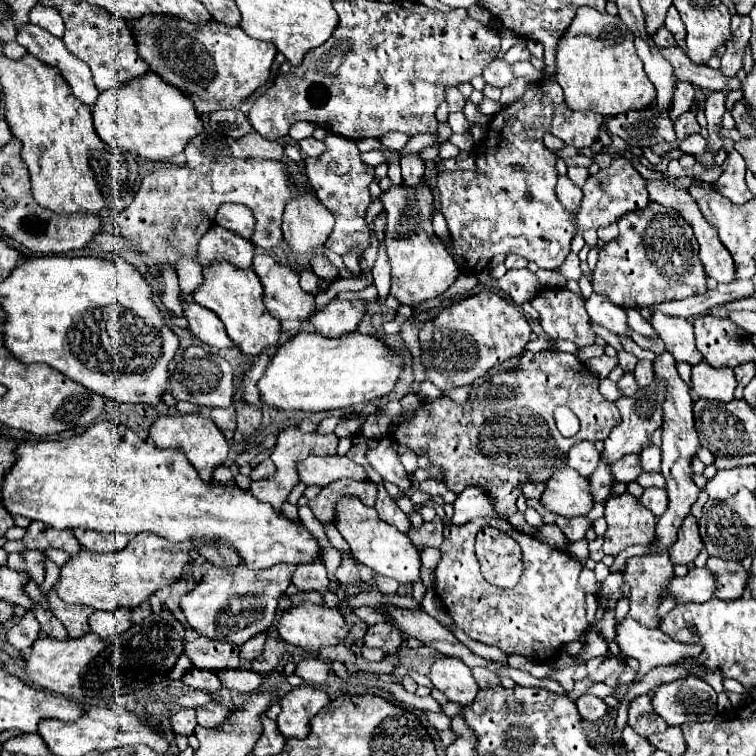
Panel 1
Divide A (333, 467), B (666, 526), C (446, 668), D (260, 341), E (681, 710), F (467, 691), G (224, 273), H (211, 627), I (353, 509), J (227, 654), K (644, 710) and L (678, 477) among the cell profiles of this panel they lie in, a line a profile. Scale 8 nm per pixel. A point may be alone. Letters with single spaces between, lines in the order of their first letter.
A
B L
C F
D G
E
H
I
J
K

